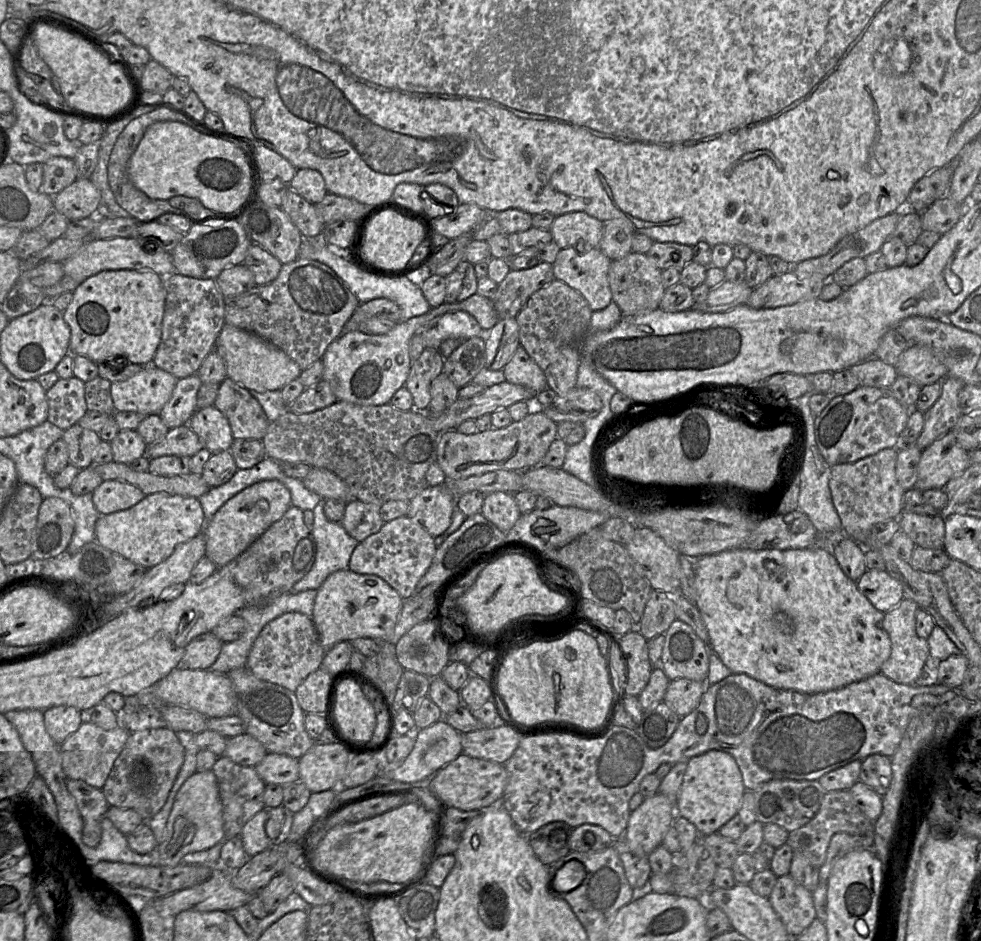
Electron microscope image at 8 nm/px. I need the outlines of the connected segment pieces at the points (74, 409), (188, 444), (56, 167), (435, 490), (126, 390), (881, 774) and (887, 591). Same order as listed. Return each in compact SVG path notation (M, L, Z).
M73 376L69 379L59 378L46 391L48 403L47 421L66 430L85 415L85 382Z
M188 424L169 428L159 441L148 446L146 456L149 459L167 455L193 456L201 450L203 444Z
M54 156L42 164L41 191L50 196L55 196L77 179L77 167L71 158Z
M445 484L427 486L409 502L407 517L418 522L432 537L442 535L451 524L456 497Z
M153 365L121 382L111 383L115 411L131 411L142 415L159 414L172 396L178 379Z
M872 754L861 762L859 773L860 782L883 796L890 785L892 778L891 759L880 754Z
M867 569L857 580L857 587L883 613L896 607L904 598L902 584L886 570Z

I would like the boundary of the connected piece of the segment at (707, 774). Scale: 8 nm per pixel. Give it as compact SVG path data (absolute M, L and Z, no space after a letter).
M710 750L687 762L682 785L676 799L676 814L690 821L701 836L718 832L720 827L736 816L746 788L741 771L730 754Z

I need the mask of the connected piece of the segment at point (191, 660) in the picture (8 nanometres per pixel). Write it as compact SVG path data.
M212 632L193 638L185 649L181 667L191 670L210 669L220 654L222 645L223 642Z

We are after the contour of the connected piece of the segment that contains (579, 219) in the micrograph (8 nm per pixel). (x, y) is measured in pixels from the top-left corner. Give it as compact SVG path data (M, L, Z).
M583 211L556 216L549 228L553 241L560 249L574 246L578 241L587 241L598 247L603 236L604 223Z

